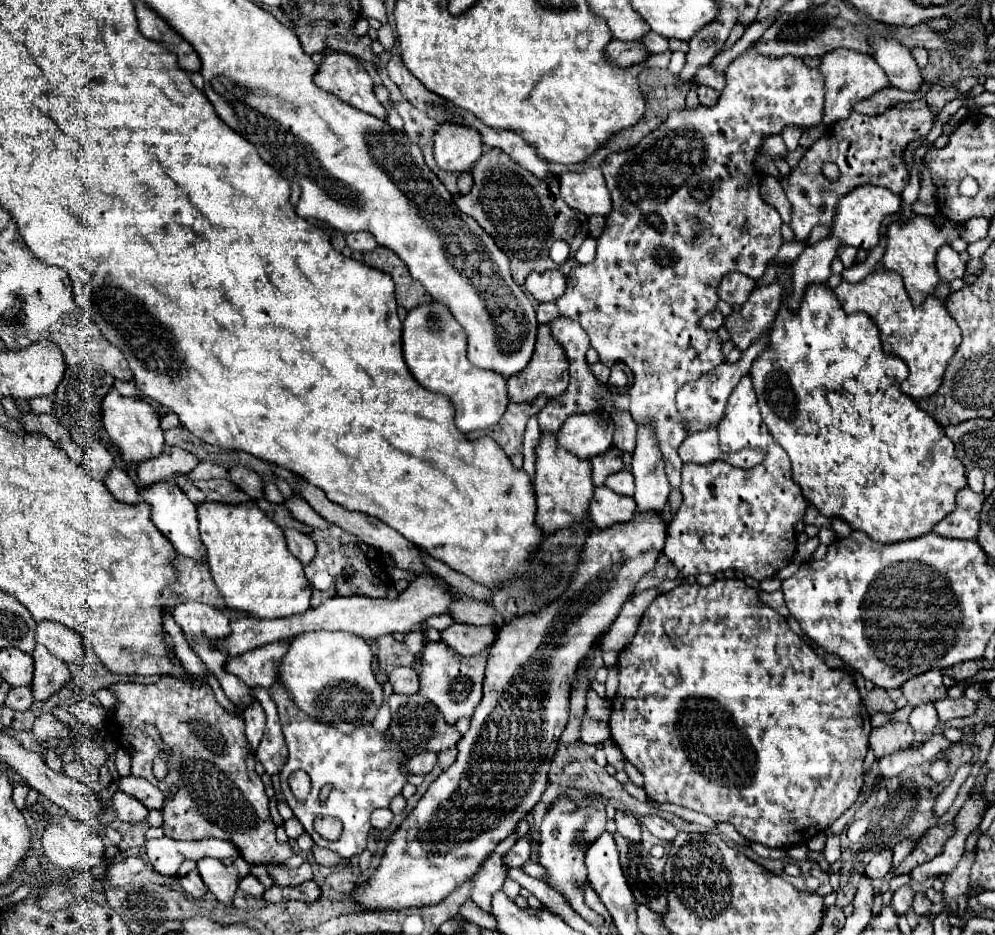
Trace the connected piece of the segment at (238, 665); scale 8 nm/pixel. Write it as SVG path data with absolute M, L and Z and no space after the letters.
M274 642L249 650L239 658L229 658L225 662L225 670L237 676L249 688L261 686L269 688L275 682L275 666L279 666L279 658L287 652L287 642Z

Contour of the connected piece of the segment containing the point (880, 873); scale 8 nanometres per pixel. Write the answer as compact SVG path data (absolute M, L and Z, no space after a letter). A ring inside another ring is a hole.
M881 850L879 854L875 854L875 858L865 868L865 876L871 880L885 878L891 872L891 856L893 856L891 850Z

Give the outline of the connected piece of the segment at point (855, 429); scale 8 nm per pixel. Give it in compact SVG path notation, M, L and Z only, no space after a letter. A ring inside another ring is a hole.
M791 266L783 268L779 272L779 284L783 286L785 294L781 298L781 306L777 310L773 328L769 332L769 346L767 350L763 350L757 360L751 366L751 380L753 380L753 388L757 394L757 402L759 402L759 410L763 416L763 422L767 424L771 436L775 438L775 442L789 454L791 460L791 468L793 468L793 478L795 482L801 486L803 496L815 504L815 508L825 514L827 518L843 518L847 520L847 524L853 530L861 530L865 532L871 540L875 542L883 542L883 544L891 544L891 542L899 542L899 540L909 540L909 538L917 538L923 536L927 532L931 532L931 528L945 518L945 514L949 514L951 510L955 510L955 492L961 490L967 484L965 478L965 468L959 462L959 458L955 456L955 446L953 442L945 436L943 428L925 412L921 410L907 394L903 394L899 390L899 384L907 378L907 364L895 356L883 350L881 346L881 332L877 330L875 322L863 314L863 312L855 312L855 314L845 314L837 294L827 286L827 284L809 284L803 292L799 310L791 310L787 300L793 294L793 280L791 280Z

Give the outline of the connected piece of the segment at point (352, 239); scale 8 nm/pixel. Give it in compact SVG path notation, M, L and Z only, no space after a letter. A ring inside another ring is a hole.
M353 232L353 234L347 234L345 240L347 240L347 246L357 252L369 252L377 248L377 242L371 232Z

